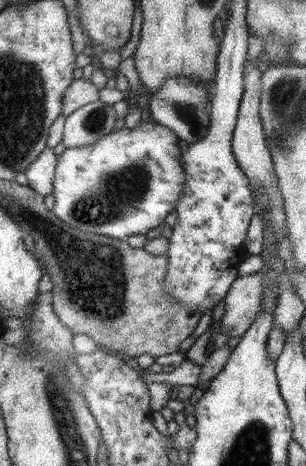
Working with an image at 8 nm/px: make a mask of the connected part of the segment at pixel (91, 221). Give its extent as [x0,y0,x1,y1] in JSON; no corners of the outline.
[53,119,186,241]

